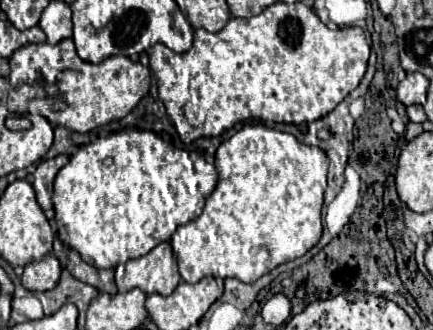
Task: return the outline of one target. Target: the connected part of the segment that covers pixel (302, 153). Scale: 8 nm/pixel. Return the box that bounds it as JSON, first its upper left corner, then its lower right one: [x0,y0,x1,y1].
[170,123,328,283]

